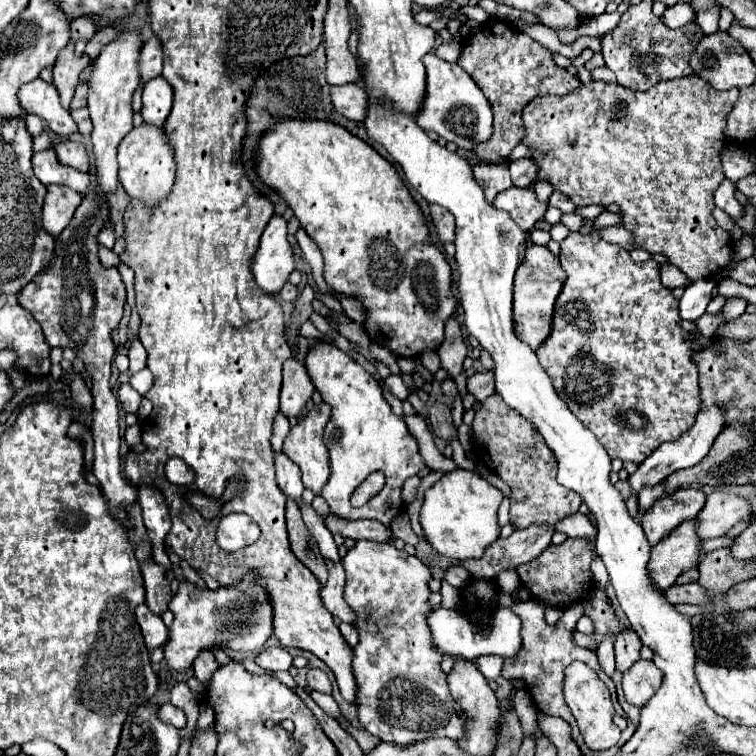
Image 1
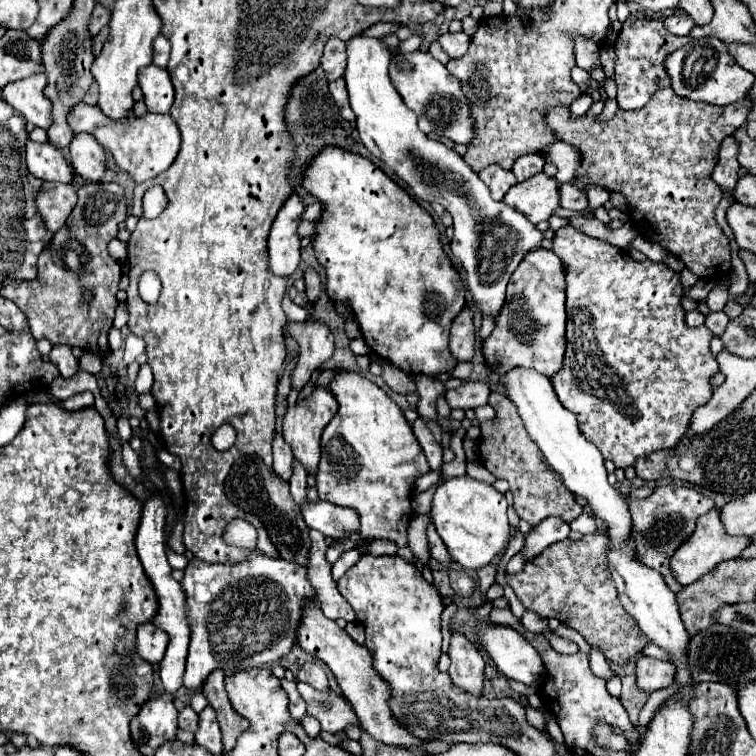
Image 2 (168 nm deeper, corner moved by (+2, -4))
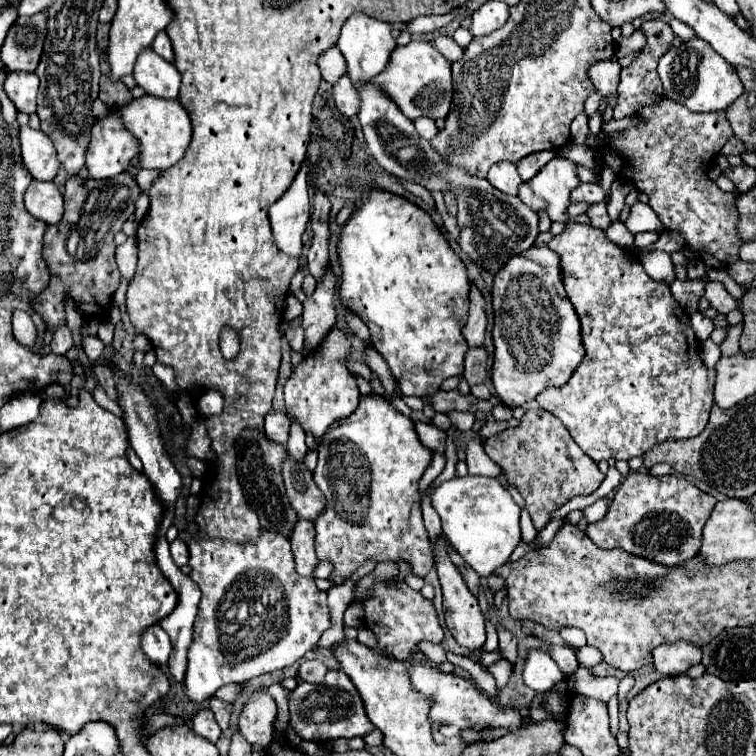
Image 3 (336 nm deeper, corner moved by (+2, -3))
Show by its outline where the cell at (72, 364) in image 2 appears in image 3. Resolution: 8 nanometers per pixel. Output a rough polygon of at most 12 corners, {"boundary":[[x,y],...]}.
{"boundary":[[68,327],[54,333],[50,349],[66,355],[72,349],[72,333]]}

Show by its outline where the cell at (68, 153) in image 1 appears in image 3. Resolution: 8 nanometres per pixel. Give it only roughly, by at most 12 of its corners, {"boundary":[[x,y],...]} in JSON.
{"boundary":[[116,113],[94,123],[86,147],[92,179],[120,175],[138,141]]}

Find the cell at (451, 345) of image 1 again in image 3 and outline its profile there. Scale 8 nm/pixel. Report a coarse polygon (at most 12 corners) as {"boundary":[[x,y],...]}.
{"boundary":[[472,285],[462,337],[480,347],[486,333],[484,297]]}

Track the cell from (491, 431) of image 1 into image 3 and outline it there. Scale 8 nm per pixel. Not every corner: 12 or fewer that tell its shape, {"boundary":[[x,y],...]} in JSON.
{"boundary":[[544,409],[484,439],[538,531],[604,479]]}

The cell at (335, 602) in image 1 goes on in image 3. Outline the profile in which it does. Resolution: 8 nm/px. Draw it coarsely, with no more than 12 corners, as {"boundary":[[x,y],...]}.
{"boundary":[[298,519],[292,543],[296,571],[312,577],[318,565],[314,523]]}

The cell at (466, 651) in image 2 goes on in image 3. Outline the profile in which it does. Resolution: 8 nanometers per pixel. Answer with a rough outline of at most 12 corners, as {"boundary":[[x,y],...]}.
{"boundary":[[438,539],[436,569],[444,619],[470,653],[486,641],[474,593],[446,557]]}

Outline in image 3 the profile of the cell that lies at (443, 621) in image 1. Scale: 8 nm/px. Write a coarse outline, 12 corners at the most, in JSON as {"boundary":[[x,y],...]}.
{"boundary":[[530,649],[522,679],[536,693],[564,675],[548,653]]}

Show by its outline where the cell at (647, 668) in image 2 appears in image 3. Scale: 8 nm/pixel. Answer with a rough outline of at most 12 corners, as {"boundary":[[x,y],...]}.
{"boundary":[[686,641],[652,651],[654,669],[666,677],[700,663],[700,647]]}

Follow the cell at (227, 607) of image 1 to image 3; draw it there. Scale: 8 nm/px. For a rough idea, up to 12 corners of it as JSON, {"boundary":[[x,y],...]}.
{"boundary":[[194,537],[192,701],[290,667],[330,627],[286,537]]}

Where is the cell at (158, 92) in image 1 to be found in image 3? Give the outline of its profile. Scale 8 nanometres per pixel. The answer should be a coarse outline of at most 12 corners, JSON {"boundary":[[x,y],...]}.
{"boundary":[[152,49],[138,55],[134,79],[152,97],[176,99],[178,69]]}

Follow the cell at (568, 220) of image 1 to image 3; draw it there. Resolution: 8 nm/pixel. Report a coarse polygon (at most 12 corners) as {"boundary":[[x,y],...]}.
{"boundary":[[620,221],[604,229],[608,241],[632,249],[634,235]]}

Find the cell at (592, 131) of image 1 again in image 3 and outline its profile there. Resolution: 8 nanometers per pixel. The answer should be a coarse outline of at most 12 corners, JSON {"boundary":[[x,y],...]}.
{"boundary":[[664,97],[600,145],[696,255],[740,259],[734,195],[706,175],[724,111]]}

